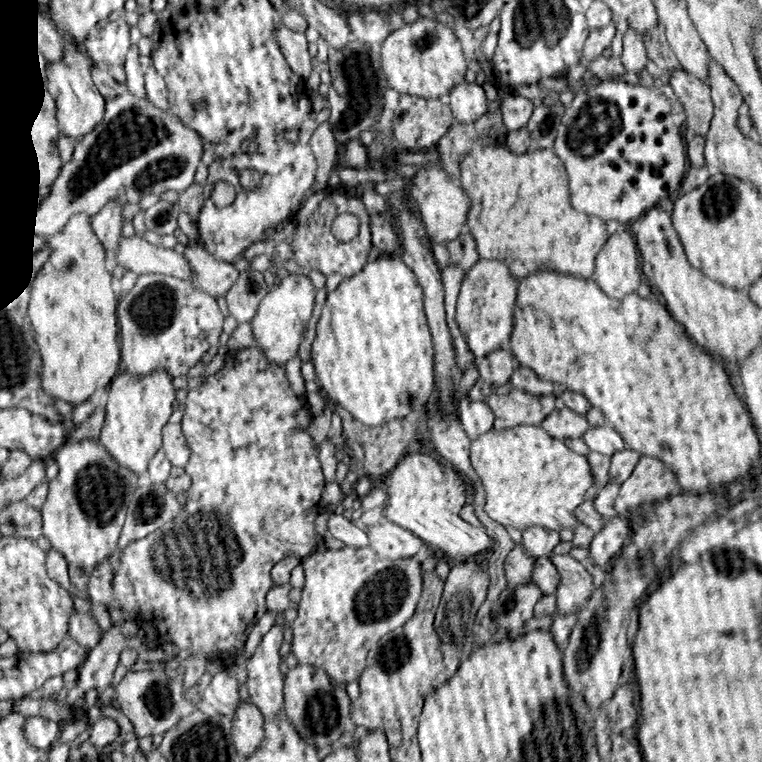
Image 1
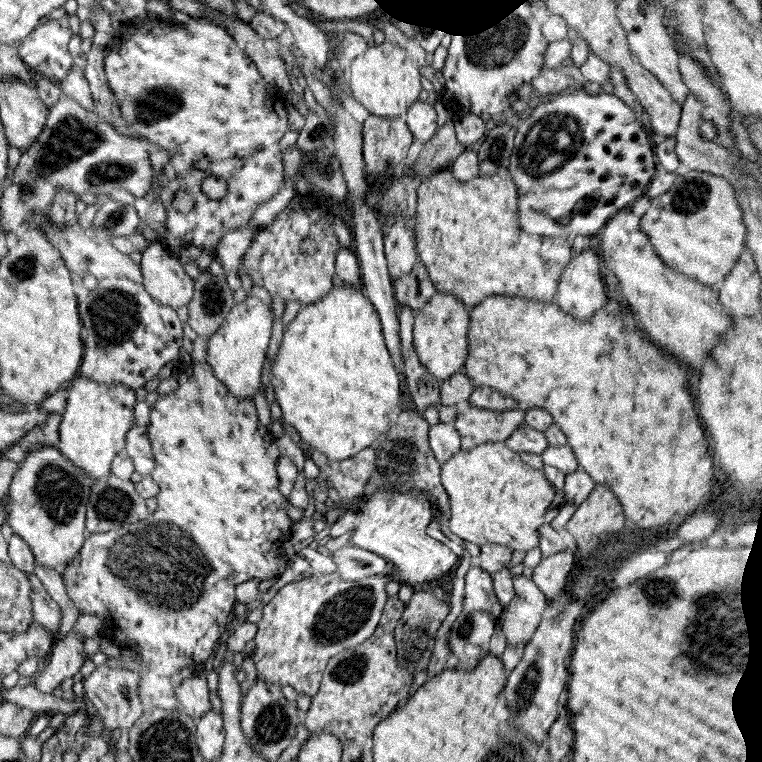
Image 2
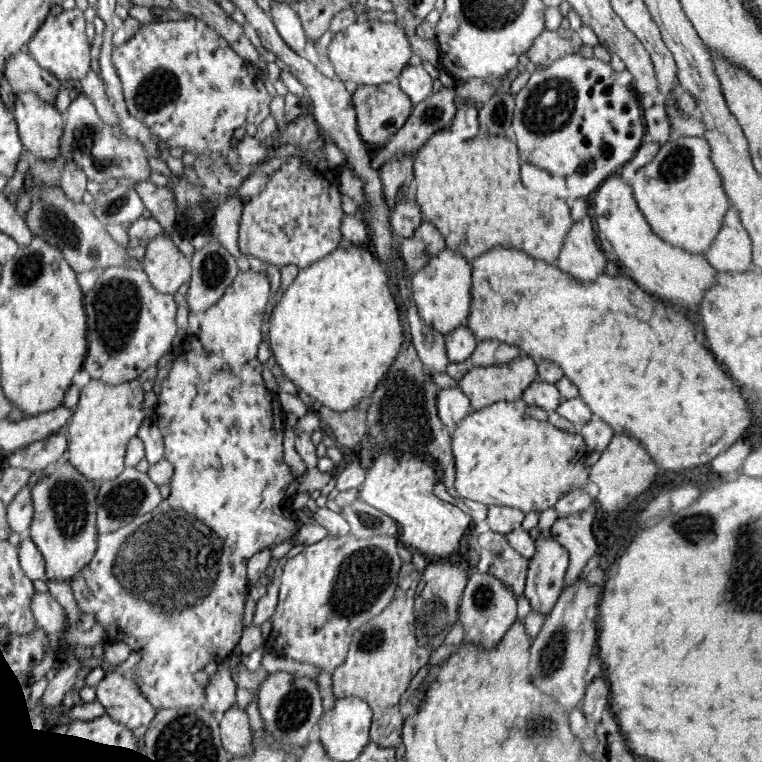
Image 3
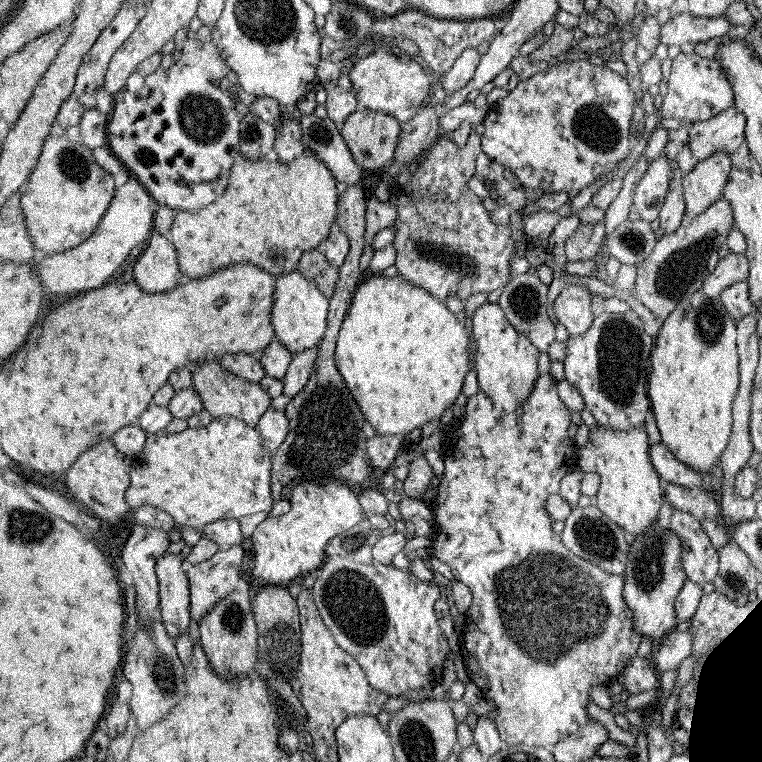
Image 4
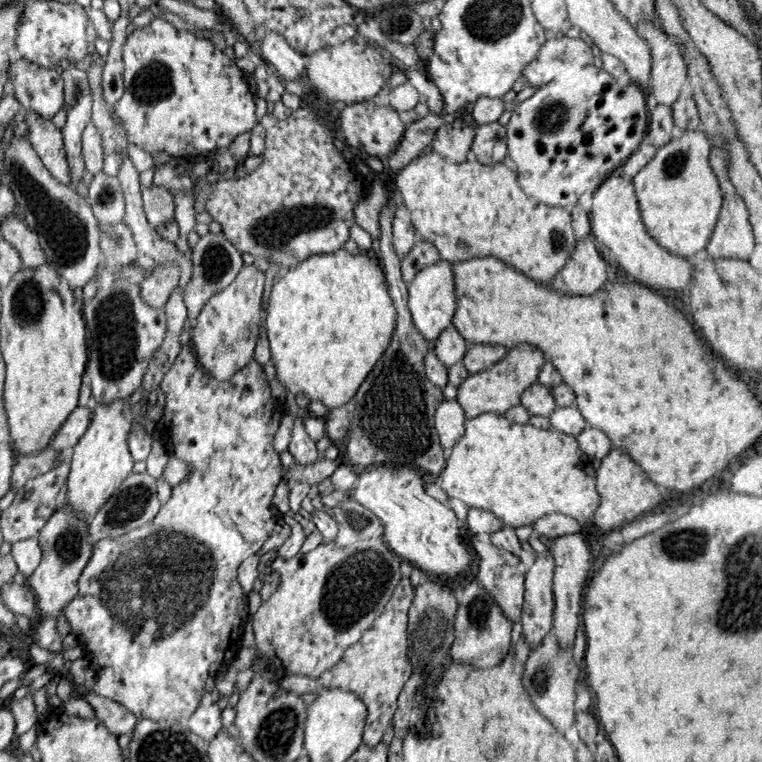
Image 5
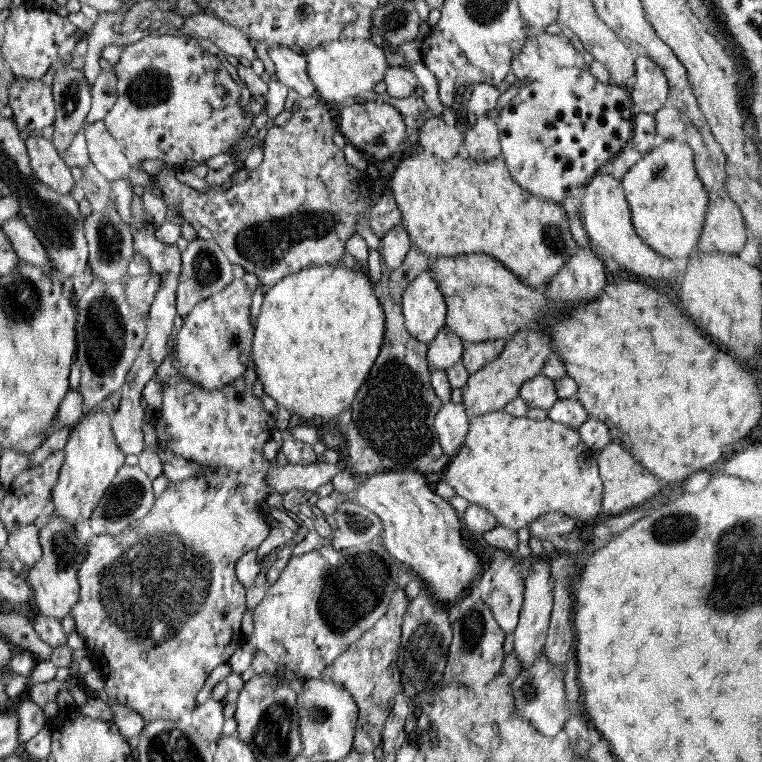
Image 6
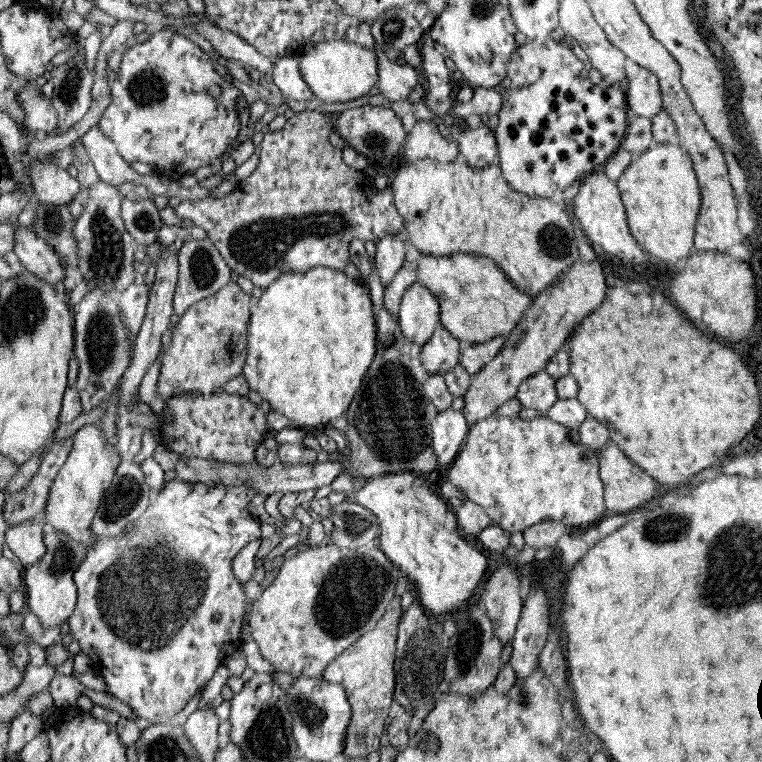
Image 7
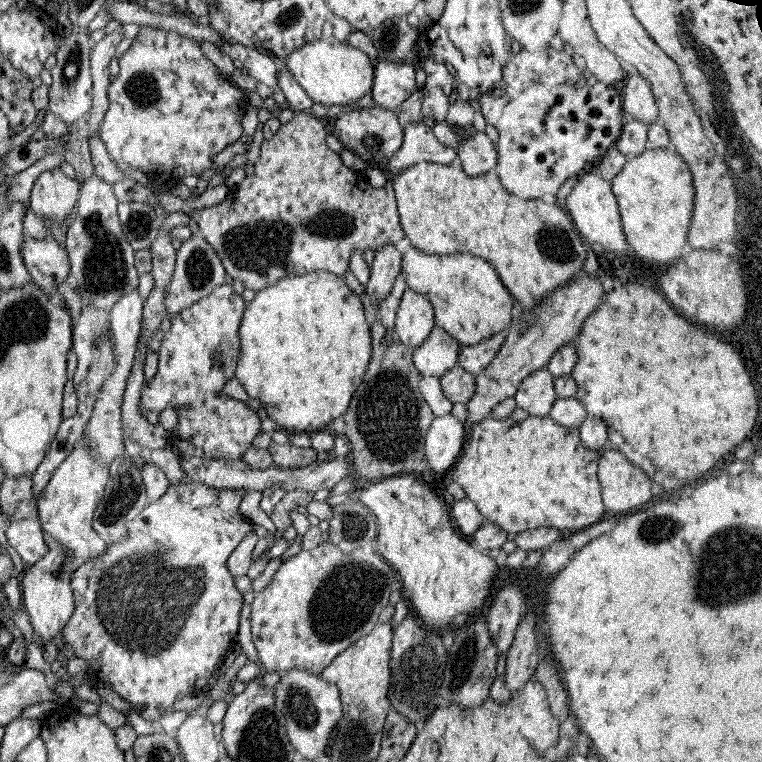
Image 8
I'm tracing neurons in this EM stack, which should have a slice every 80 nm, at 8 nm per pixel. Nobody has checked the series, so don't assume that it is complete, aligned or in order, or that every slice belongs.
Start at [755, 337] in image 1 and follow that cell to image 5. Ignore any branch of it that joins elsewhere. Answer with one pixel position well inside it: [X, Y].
[615, 218]

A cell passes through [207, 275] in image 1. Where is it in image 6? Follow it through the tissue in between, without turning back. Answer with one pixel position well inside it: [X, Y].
[141, 291]

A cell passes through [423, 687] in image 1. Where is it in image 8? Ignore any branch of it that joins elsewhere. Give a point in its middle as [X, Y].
[363, 672]

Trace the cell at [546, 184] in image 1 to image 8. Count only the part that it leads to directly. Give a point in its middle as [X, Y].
[533, 246]

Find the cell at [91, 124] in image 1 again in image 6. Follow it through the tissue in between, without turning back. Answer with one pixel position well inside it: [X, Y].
[49, 169]

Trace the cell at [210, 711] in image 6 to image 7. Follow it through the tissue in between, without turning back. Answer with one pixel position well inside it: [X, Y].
[201, 728]

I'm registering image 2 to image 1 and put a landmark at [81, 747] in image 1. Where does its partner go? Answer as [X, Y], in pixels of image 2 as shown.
[56, 734]

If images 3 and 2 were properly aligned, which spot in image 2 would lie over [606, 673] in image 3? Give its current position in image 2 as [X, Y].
[563, 724]

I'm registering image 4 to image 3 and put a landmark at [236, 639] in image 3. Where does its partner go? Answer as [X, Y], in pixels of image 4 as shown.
[473, 669]

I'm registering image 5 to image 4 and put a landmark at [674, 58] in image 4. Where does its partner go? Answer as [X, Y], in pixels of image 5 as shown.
[85, 6]

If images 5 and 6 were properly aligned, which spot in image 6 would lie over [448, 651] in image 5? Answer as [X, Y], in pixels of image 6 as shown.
[444, 658]

